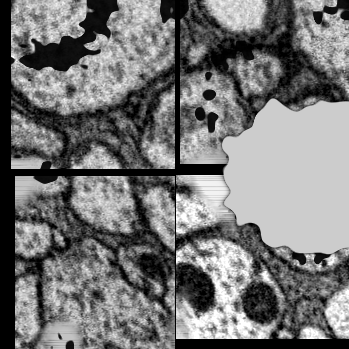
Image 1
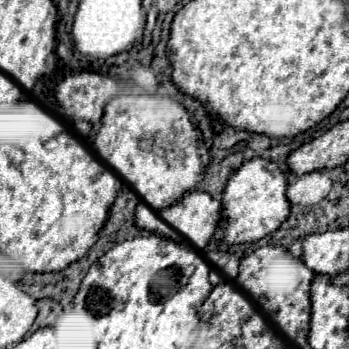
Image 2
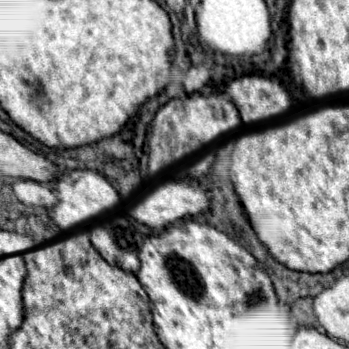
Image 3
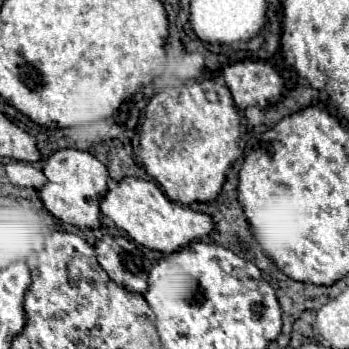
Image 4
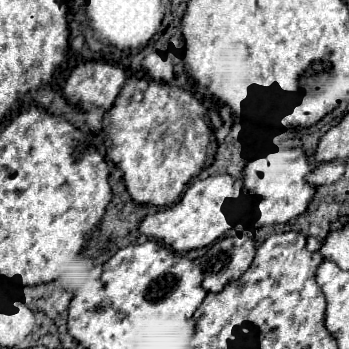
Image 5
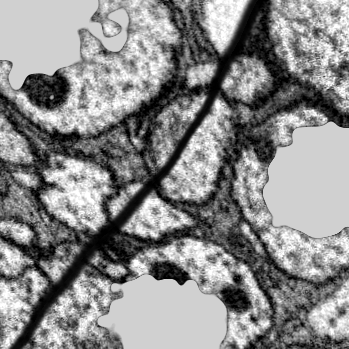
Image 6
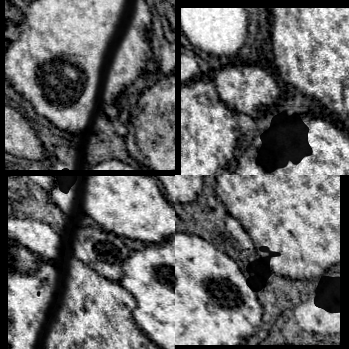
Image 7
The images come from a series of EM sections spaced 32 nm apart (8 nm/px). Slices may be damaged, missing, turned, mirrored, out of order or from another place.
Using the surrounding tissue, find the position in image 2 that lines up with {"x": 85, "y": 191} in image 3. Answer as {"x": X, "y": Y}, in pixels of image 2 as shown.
{"x": 262, "y": 181}

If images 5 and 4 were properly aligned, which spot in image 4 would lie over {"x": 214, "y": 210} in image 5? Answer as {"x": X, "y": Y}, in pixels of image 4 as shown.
{"x": 134, "y": 210}

